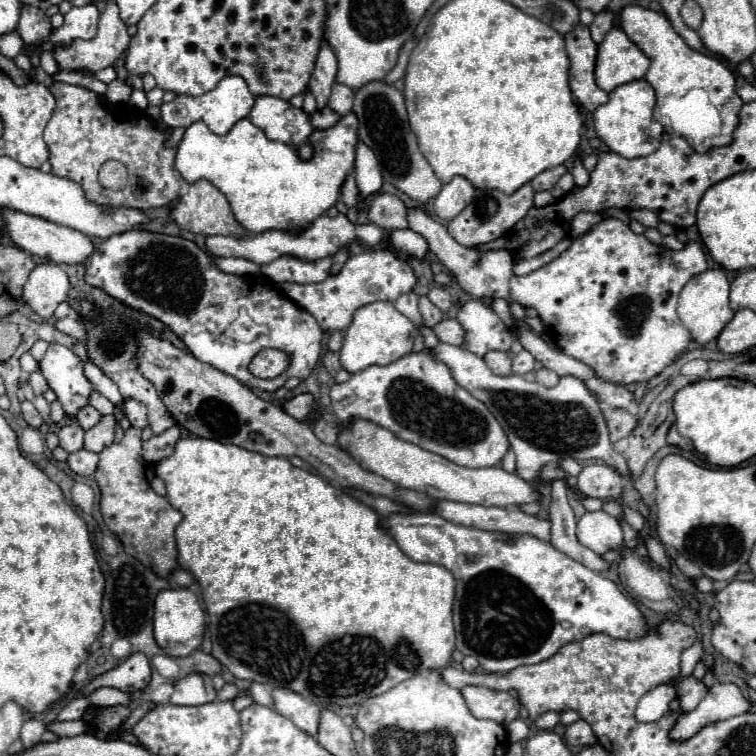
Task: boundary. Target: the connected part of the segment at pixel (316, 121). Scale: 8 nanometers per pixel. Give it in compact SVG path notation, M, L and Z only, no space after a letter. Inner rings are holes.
M329 107L311 115L311 121L313 121L313 127L315 127L315 129L329 129L329 127L337 125L339 119L341 119L341 117L339 117L333 109L329 109Z

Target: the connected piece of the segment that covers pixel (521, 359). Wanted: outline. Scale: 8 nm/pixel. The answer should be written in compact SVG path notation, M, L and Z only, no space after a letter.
M521 351L521 353L517 353L515 357L513 357L513 373L517 373L517 375L525 375L525 373L529 373L529 371L533 371L535 369L535 357L529 353L529 351Z

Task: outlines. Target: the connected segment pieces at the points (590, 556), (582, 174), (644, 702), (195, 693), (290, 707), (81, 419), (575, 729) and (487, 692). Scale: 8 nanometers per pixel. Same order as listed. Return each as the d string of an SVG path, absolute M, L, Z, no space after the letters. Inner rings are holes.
M561 479L551 481L551 507L549 507L549 521L551 521L551 545L567 557L587 565L593 571L605 571L611 565L585 545L581 545L575 537L577 519L567 503L567 485Z
M581 158L576 159L573 164L573 168L571 171L575 185L577 186L585 186L588 184L590 179L589 172L584 168L583 162Z
M659 685L641 697L635 717L643 723L657 721L669 711L669 703L673 699L675 699L675 687L673 685Z
M191 673L177 679L173 685L171 703L173 705L203 705L216 698L211 677L201 673Z
M273 689L273 701L275 701L275 711L291 719L299 729L311 735L317 733L319 705L309 703L305 697L289 689Z
M85 405L85 407L81 407L81 409L77 411L75 419L77 419L77 423L79 423L81 427L93 427L95 423L99 423L101 413L99 413L97 409L93 409L91 405Z
M579 719L579 721L575 721L573 725L567 727L565 739L567 739L569 745L581 745L581 747L587 747L587 745L595 745L597 743L597 737L595 737L593 729L583 719Z
M463 687L461 693L477 719L491 719L507 725L519 717L519 699L505 691L495 691L489 687Z

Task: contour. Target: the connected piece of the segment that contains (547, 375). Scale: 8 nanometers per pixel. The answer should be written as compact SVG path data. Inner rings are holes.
M545 367L537 369L535 375L537 375L537 383L543 385L543 387L555 387L555 385L559 383L559 375L557 375L557 373L551 373L551 371L545 369Z

